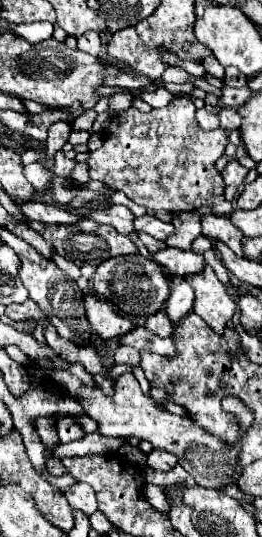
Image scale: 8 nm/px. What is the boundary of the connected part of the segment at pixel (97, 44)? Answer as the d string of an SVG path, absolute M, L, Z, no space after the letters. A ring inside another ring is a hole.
M85 32L77 38L77 48L87 52L87 54L93 54L93 56L99 56L101 52L101 36L99 32Z

